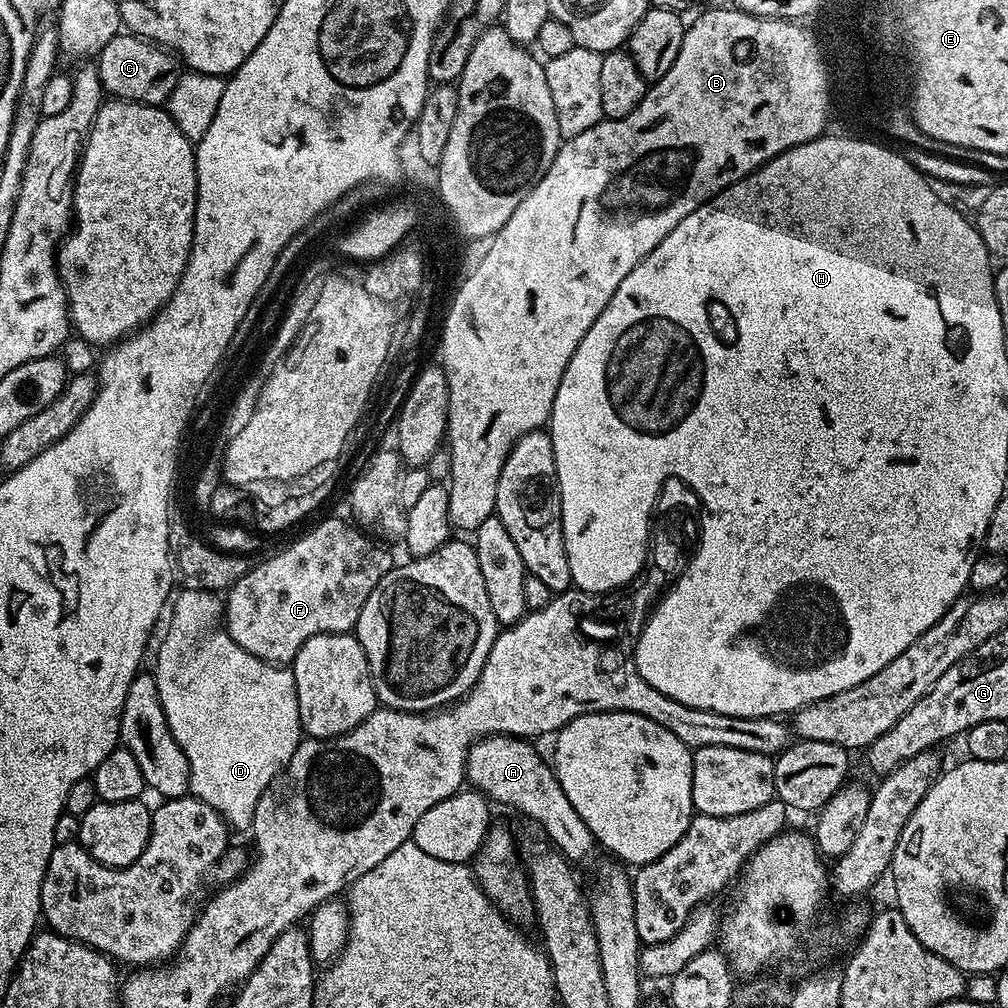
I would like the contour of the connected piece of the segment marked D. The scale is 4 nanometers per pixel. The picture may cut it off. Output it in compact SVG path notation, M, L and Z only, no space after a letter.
M189 588L177 591L170 604L170 615L167 617L168 629L164 632L164 641L160 644L160 649L156 652L156 668L154 675L158 682L158 698L162 698L162 710L166 710L166 722L169 723L170 732L178 746L182 748L182 753L189 762L189 786L191 795L197 796L206 806L220 812L220 817L228 823L229 829L244 828L251 829L254 818L254 806L258 806L258 798L270 786L270 782L290 762L294 750L299 746L302 739L302 729L300 727L300 715L298 714L298 694L296 693L296 683L291 667L278 664L268 664L265 660L258 659L254 654L242 650L234 638L228 636L227 631L216 629L222 620L222 600L217 593L206 590L190 590Z

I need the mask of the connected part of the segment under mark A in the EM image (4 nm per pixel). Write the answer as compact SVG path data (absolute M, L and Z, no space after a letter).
M485 736L472 745L466 758L466 780L489 801L497 800L508 808L517 808L544 830L543 835L567 859L579 865L590 861L598 852L593 832L570 805L551 765L536 753L535 743L519 736Z

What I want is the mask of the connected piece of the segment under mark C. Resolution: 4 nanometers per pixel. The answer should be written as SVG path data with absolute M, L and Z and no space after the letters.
M131 34L110 38L99 56L95 57L94 63L104 91L109 97L133 100L139 104L167 105L170 94L174 86L178 86L182 75L181 65L169 49L161 48L142 36Z

